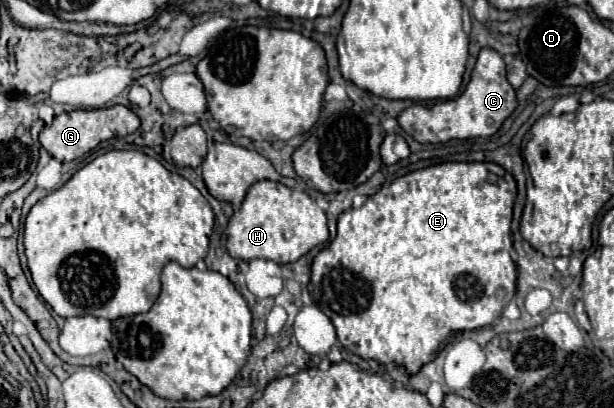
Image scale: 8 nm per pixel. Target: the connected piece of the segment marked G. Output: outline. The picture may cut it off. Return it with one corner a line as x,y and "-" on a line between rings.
114,105
108,109
78,109
70,113
60,113
54,117
54,123
44,127
40,133
42,147
58,161
72,161
94,149
98,143
112,139
112,137
124,137
128,133
134,133
140,127
140,119
122,105

